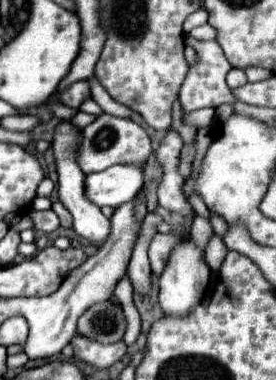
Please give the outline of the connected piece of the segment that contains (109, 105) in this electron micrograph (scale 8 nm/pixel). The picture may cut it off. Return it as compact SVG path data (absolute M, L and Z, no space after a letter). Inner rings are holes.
M94 77L90 79L90 85L92 85L92 99L102 107L102 111L112 113L112 115L120 115L120 117L132 117L132 115L134 115L134 111L132 111L130 107L120 105L118 101L114 101L114 99L104 91L104 87L98 85L98 81L96 81Z

